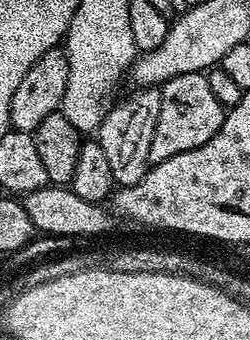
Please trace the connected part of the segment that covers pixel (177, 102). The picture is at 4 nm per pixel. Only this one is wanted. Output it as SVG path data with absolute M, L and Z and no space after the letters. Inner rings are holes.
M205 73L172 76L172 80L165 82L160 89L160 116L156 116L152 148L148 148L151 164L180 156L180 152L192 152L192 148L200 148L200 144L208 144L208 140L220 132L220 124L226 118L226 110L220 100L216 100Z

